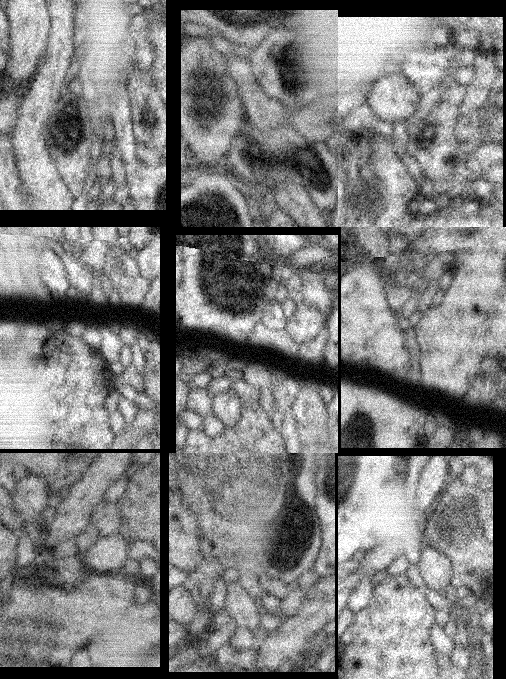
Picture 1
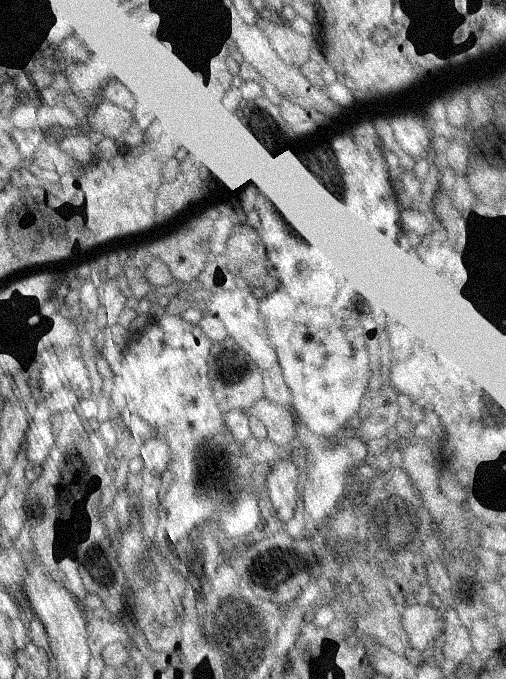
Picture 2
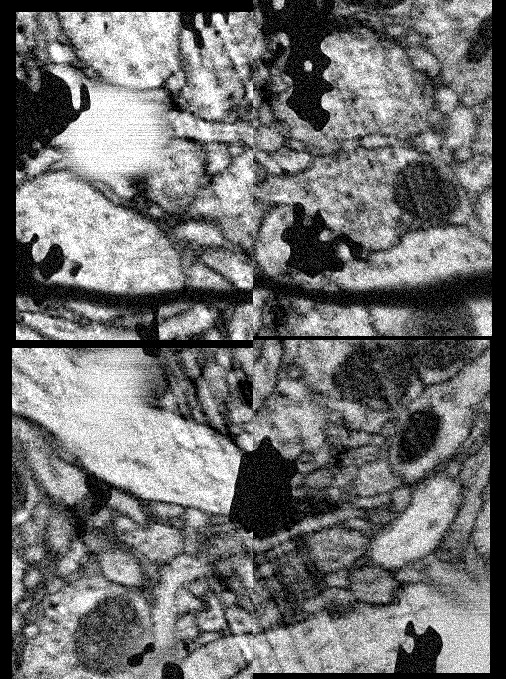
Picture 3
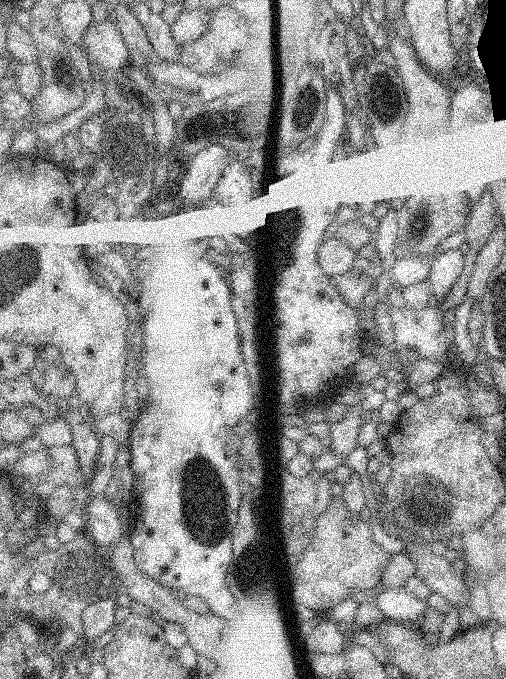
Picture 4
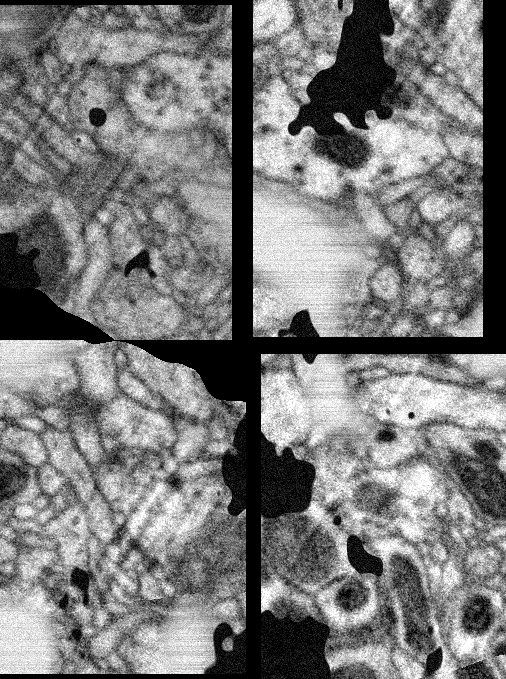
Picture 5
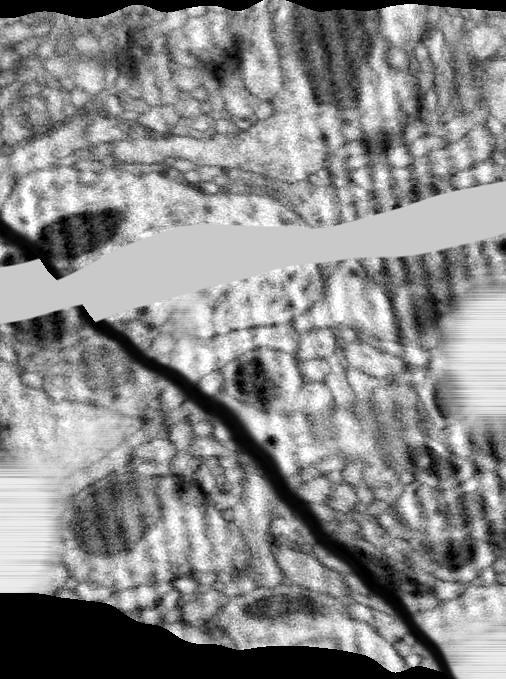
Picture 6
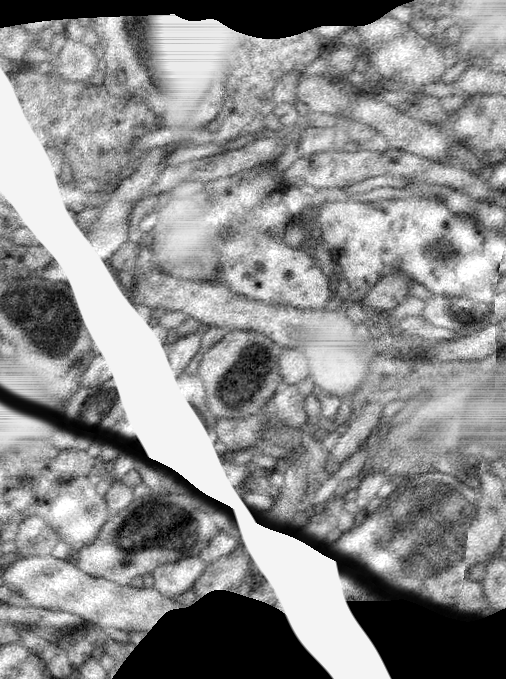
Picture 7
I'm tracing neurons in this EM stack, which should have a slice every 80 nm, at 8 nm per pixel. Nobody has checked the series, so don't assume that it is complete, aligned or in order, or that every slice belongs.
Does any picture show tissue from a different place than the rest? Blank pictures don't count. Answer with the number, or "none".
3

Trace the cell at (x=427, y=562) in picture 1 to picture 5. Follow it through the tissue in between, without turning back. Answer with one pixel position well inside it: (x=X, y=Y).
(x=387, y=282)

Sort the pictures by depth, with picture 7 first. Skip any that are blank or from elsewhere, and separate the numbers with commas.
7, 5, 6, 2, 4, 1

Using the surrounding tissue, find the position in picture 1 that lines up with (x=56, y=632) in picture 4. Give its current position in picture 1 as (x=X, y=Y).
(x=479, y=586)

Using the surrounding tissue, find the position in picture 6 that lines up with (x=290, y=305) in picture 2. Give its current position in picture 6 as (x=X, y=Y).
(x=201, y=307)

